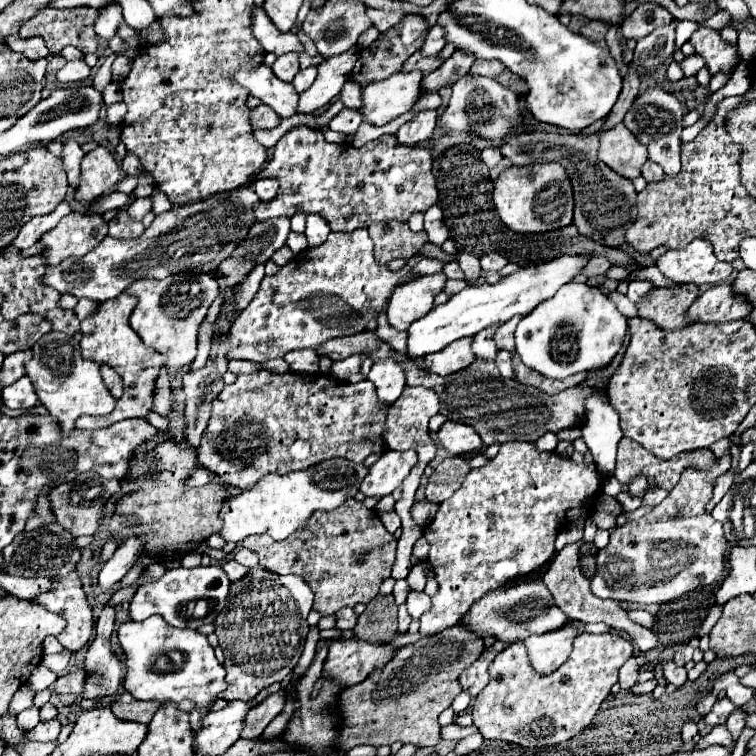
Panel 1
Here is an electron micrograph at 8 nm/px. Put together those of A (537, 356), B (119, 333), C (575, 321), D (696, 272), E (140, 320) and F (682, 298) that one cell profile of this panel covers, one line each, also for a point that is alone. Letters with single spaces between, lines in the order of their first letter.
A C
B
D
E
F

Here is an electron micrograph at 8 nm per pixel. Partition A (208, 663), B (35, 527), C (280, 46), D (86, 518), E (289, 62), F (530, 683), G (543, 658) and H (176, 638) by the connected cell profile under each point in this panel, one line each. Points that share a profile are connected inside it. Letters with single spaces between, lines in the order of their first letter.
A H
B
C
D
E
F
G

